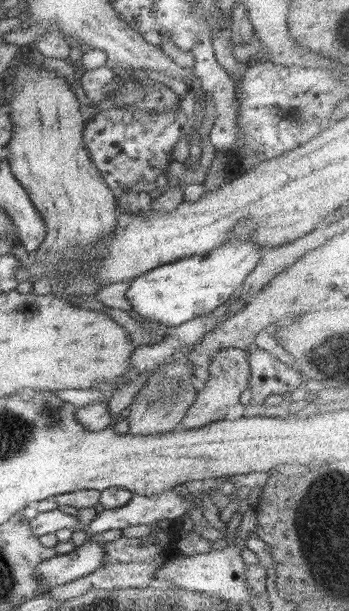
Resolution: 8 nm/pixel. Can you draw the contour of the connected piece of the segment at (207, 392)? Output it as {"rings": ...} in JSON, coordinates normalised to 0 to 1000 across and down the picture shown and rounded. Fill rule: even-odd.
{"rings":[[[636,570],[605,589],[599,619],[590,630],[564,643],[556,663],[521,687],[527,704],[567,702],[570,699],[642,687],[648,674],[670,663],[688,661],[693,640],[713,633],[719,615],[708,573],[676,570]]]}

